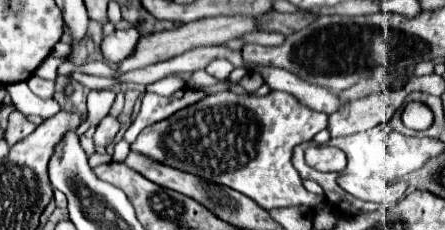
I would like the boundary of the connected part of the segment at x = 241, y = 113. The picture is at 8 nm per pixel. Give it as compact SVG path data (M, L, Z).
M225 90L205 96L197 104L179 110L159 124L147 126L131 144L131 150L143 152L161 164L233 188L259 202L265 210L307 206L317 212L325 206L325 196L311 194L303 188L301 178L291 164L291 152L297 144L309 142L325 126L327 116L323 112L307 108L287 92L245 98Z

